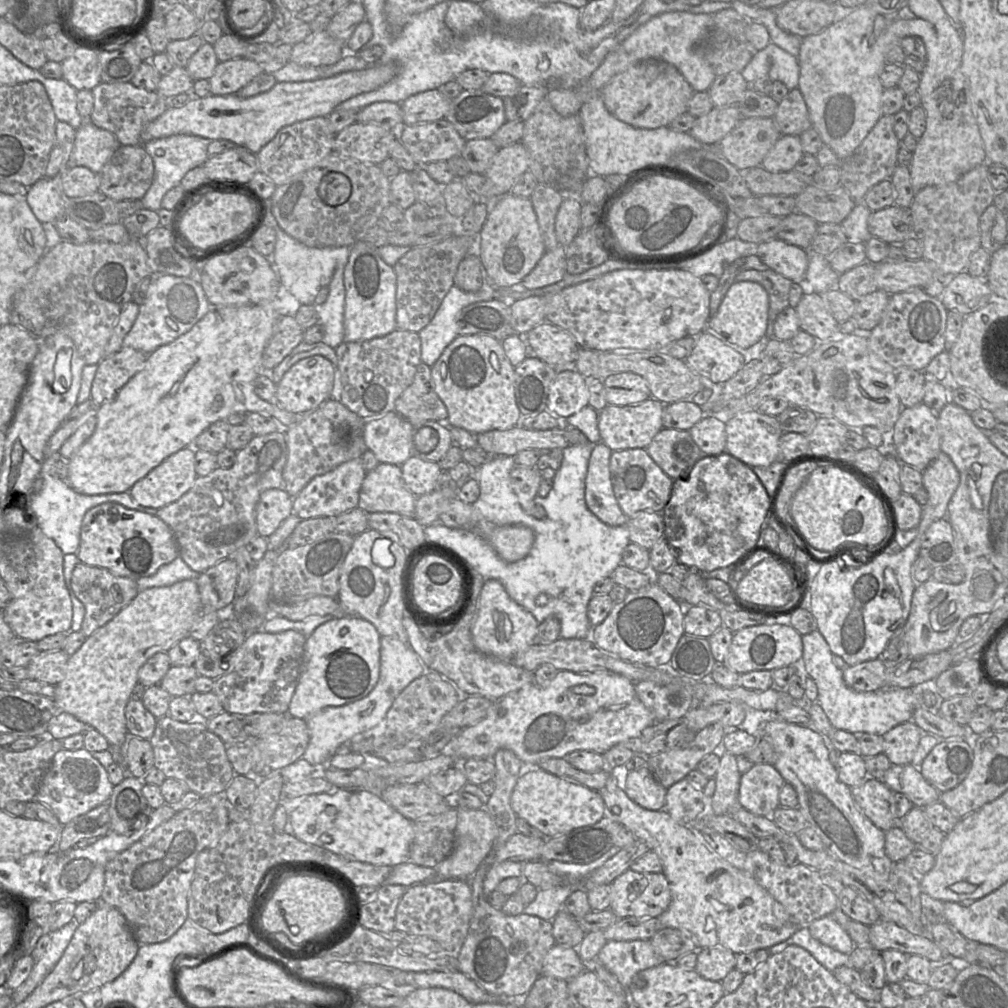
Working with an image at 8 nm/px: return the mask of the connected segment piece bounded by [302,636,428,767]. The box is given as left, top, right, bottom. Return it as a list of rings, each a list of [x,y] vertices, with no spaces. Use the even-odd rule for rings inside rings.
[[[381,637],[380,675],[373,690],[364,698],[342,705],[325,707],[305,719],[310,740],[302,756],[314,767],[326,766],[329,759],[355,736],[374,728],[386,717],[398,695],[428,669],[411,647],[394,637]]]

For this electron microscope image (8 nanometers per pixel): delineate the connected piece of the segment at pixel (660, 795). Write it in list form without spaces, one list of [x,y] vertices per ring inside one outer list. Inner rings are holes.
[[[648,767],[622,775],[622,789],[639,806],[652,811],[665,808],[667,789],[653,776]]]

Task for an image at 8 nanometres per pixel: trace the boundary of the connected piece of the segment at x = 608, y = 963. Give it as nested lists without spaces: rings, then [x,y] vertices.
[[[650,940],[609,941],[599,951],[596,961],[610,971],[624,989],[632,985],[639,972],[664,963]]]

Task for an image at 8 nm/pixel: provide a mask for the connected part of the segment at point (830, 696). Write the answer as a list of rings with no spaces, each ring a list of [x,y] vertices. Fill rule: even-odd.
[[[817,630],[809,634],[802,635],[803,670],[814,680],[818,689],[817,702],[824,710],[831,725],[836,730],[844,730],[852,734],[870,733],[883,736],[899,724],[911,721],[916,708],[922,707],[922,694],[928,689],[928,684],[935,683],[935,680],[925,681],[909,688],[888,688],[872,692],[857,692],[850,689],[843,680],[843,670],[836,667],[832,661],[833,653],[822,634]]]

